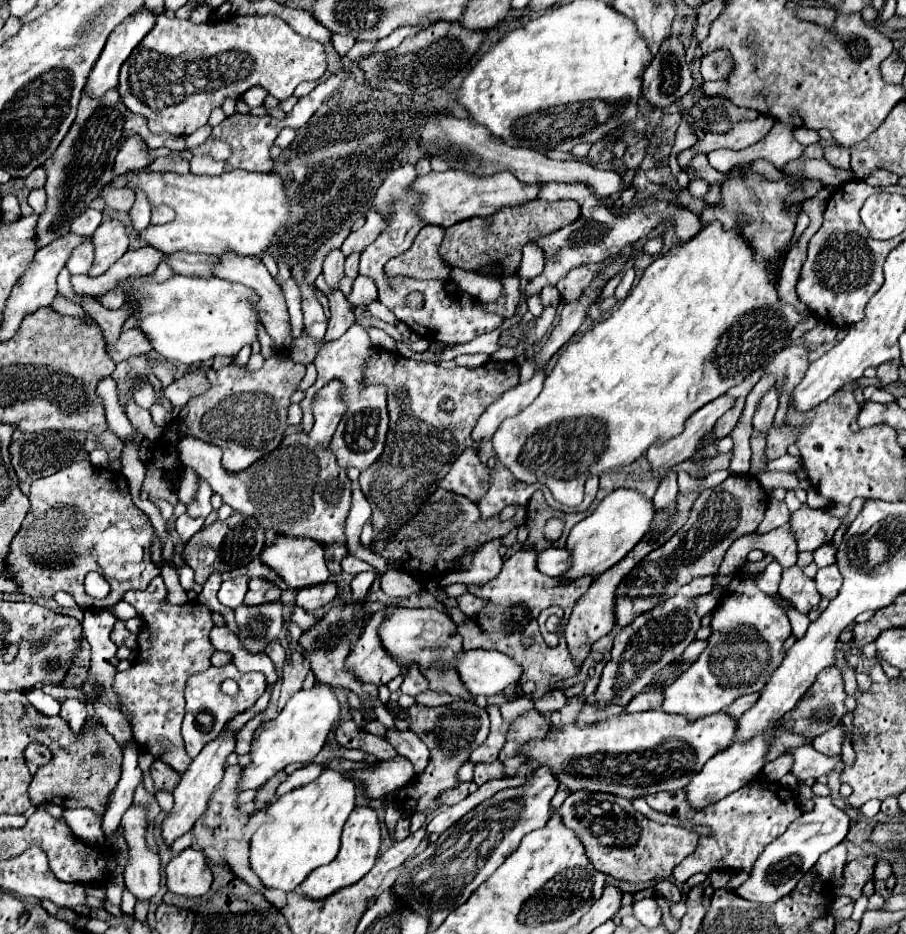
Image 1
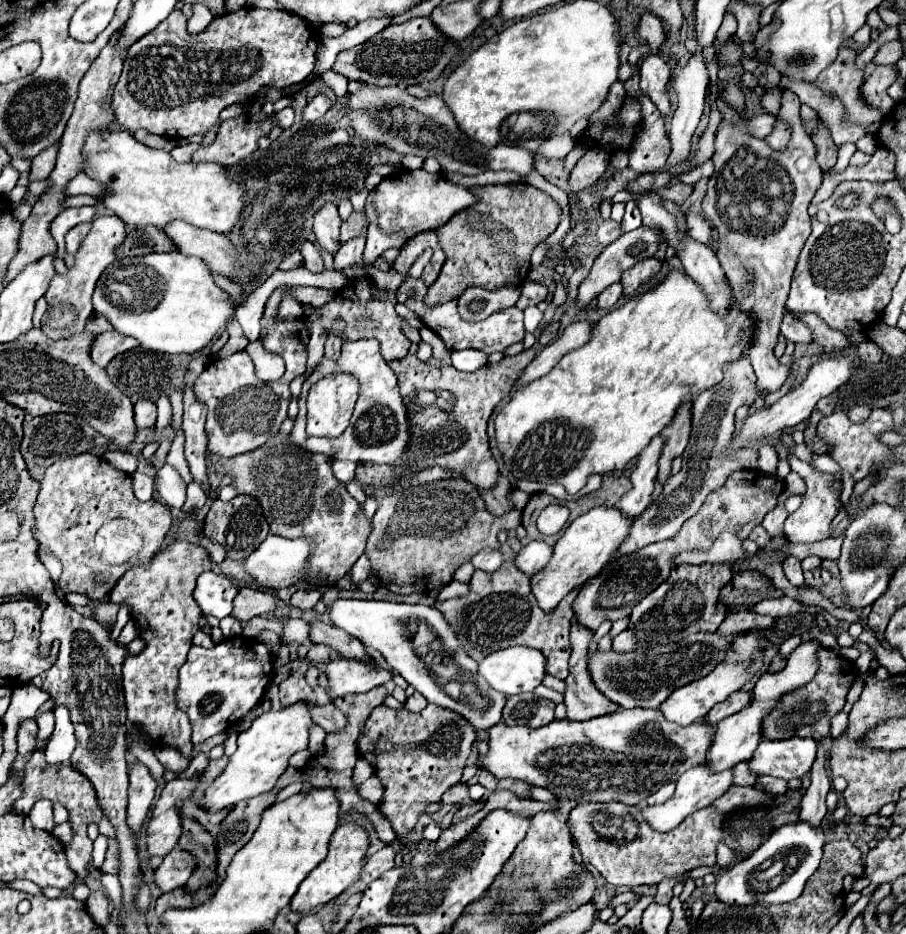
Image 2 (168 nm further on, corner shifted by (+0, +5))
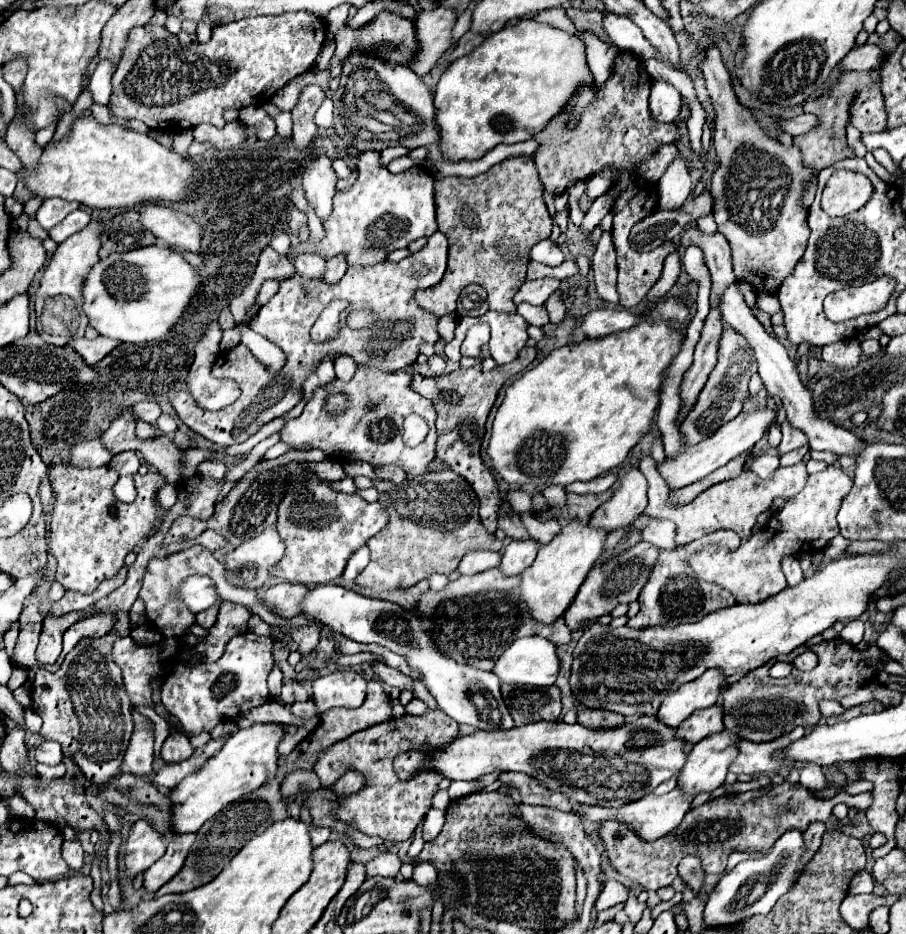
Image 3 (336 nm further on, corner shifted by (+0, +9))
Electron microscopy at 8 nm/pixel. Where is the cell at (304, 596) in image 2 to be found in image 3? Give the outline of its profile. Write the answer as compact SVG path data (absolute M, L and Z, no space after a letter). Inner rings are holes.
M282 582L282 584L270 586L270 588L262 594L262 602L270 604L280 618L290 620L292 616L300 614L298 604L300 604L300 600L302 600L306 594L308 594L308 588L306 588L306 586Z

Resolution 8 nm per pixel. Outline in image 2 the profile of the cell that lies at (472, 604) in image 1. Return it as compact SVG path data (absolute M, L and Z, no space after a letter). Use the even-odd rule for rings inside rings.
M452 580L448 586L444 586L444 590L440 592L440 600L448 600L448 598L460 598L460 596L468 596L470 594L470 586L468 584L460 584L456 580Z

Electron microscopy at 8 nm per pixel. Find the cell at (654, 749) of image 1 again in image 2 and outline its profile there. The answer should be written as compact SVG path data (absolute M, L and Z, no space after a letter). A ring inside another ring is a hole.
M620 708L608 716L572 722L572 720L554 720L542 728L526 728L526 726L506 726L504 722L494 724L490 728L488 754L478 758L482 768L488 768L496 778L518 778L530 782L534 786L548 788L554 796L580 802L622 802L622 804L642 804L648 798L648 790L658 784L676 782L680 774L686 770L700 766L706 762L708 748L712 746L712 736L716 726L706 720L696 720L690 726L678 726L668 722L658 708Z

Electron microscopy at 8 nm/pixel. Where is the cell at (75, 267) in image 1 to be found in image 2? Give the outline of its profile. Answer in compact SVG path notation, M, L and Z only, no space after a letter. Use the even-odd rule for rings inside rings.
M78 224L76 228L72 228L68 234L66 234L66 252L68 254L76 254L78 252L78 248L80 248L80 244L82 244L82 240L84 240L84 236L90 232L90 224Z

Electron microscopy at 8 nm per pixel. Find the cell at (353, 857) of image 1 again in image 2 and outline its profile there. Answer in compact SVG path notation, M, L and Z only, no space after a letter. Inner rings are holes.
M354 820L340 824L330 840L330 852L328 852L324 864L320 864L320 868L316 868L316 872L312 872L312 876L308 876L308 880L304 880L304 884L300 884L300 892L296 892L296 896L292 898L292 904L290 904L292 910L298 914L304 914L312 908L328 904L330 900L338 898L344 890L354 886L360 880L368 848L370 848L370 838L368 838L368 832L364 826L360 826Z

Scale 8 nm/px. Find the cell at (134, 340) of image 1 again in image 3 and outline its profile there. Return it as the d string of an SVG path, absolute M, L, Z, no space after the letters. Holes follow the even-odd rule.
M98 336L98 338L94 338L94 340L78 338L78 340L70 340L70 342L68 342L68 346L74 348L74 352L78 352L88 366L100 362L100 360L102 360L110 350L114 350L118 344L120 344L118 340L104 338L104 336Z

